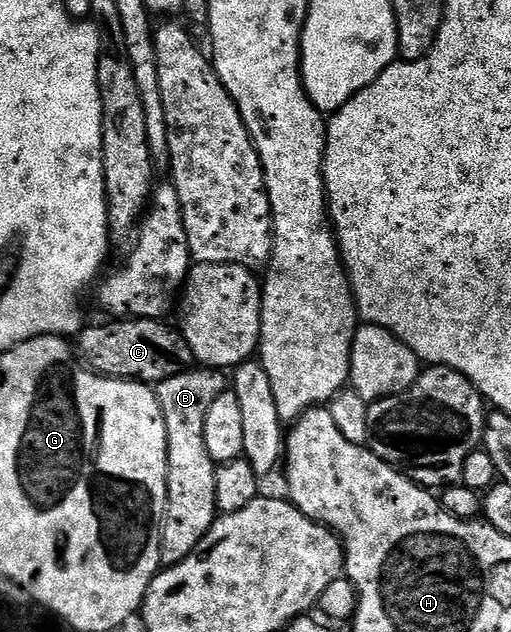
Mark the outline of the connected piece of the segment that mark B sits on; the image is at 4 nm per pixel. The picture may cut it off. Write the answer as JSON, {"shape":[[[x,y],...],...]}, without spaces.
{"shape":[[[205,368],[185,369],[183,374],[170,376],[165,382],[155,387],[156,398],[162,408],[162,416],[166,420],[166,440],[168,441],[168,499],[164,509],[164,527],[162,528],[162,544],[160,545],[160,561],[165,567],[177,566],[210,532],[218,517],[216,497],[214,496],[214,476],[218,463],[206,450],[206,412],[214,405],[214,400],[226,392],[226,378],[219,369]]]}

